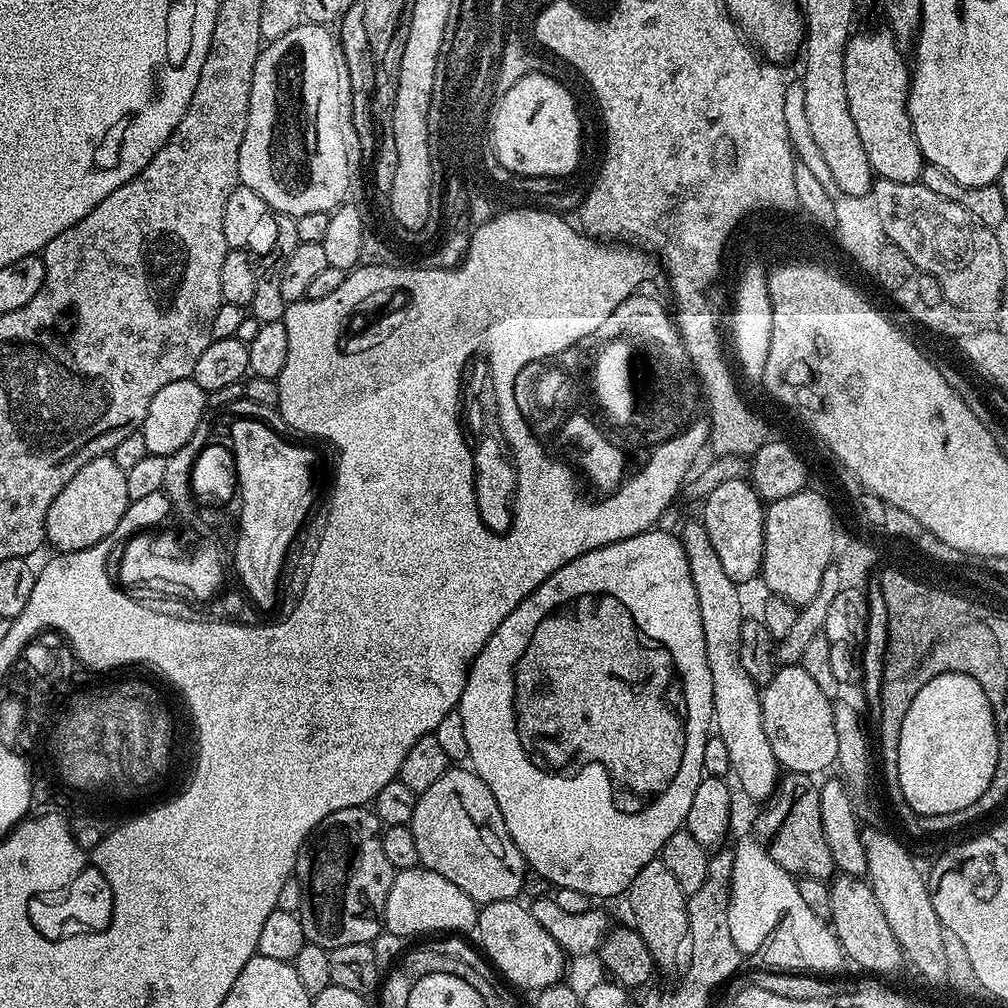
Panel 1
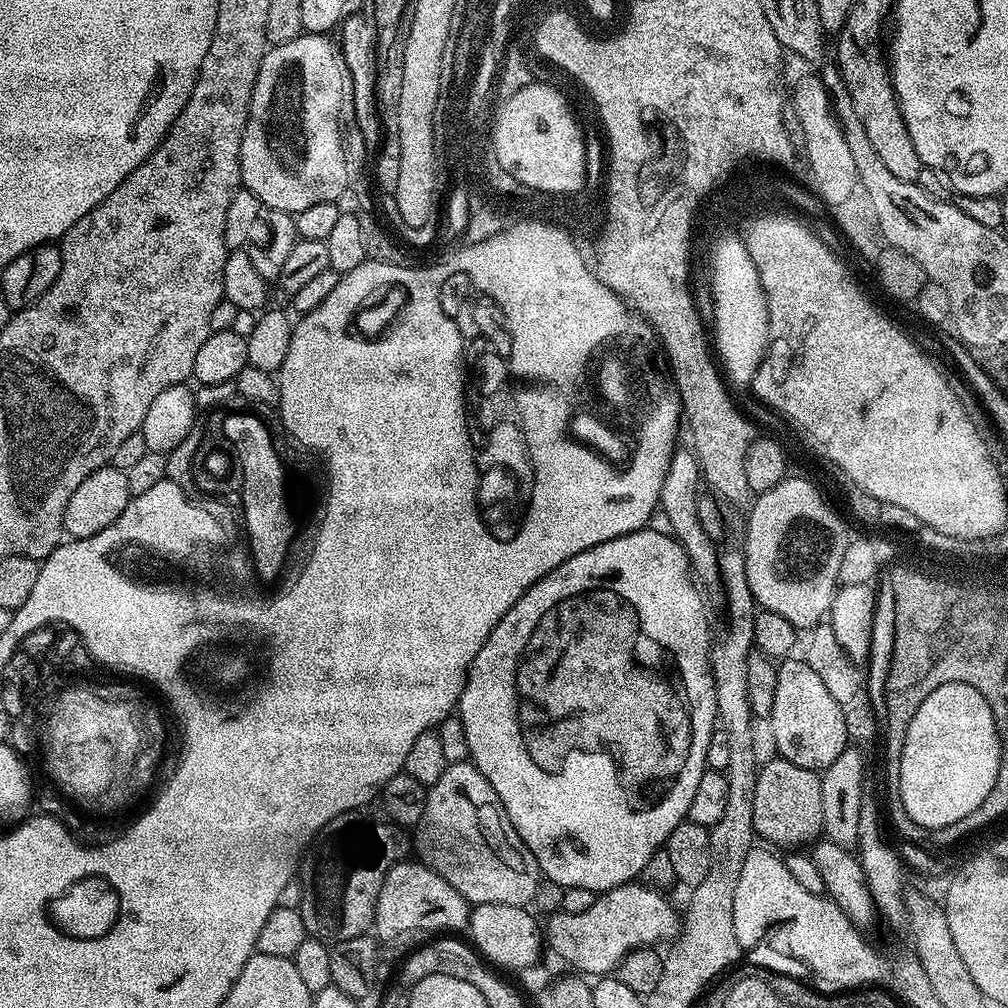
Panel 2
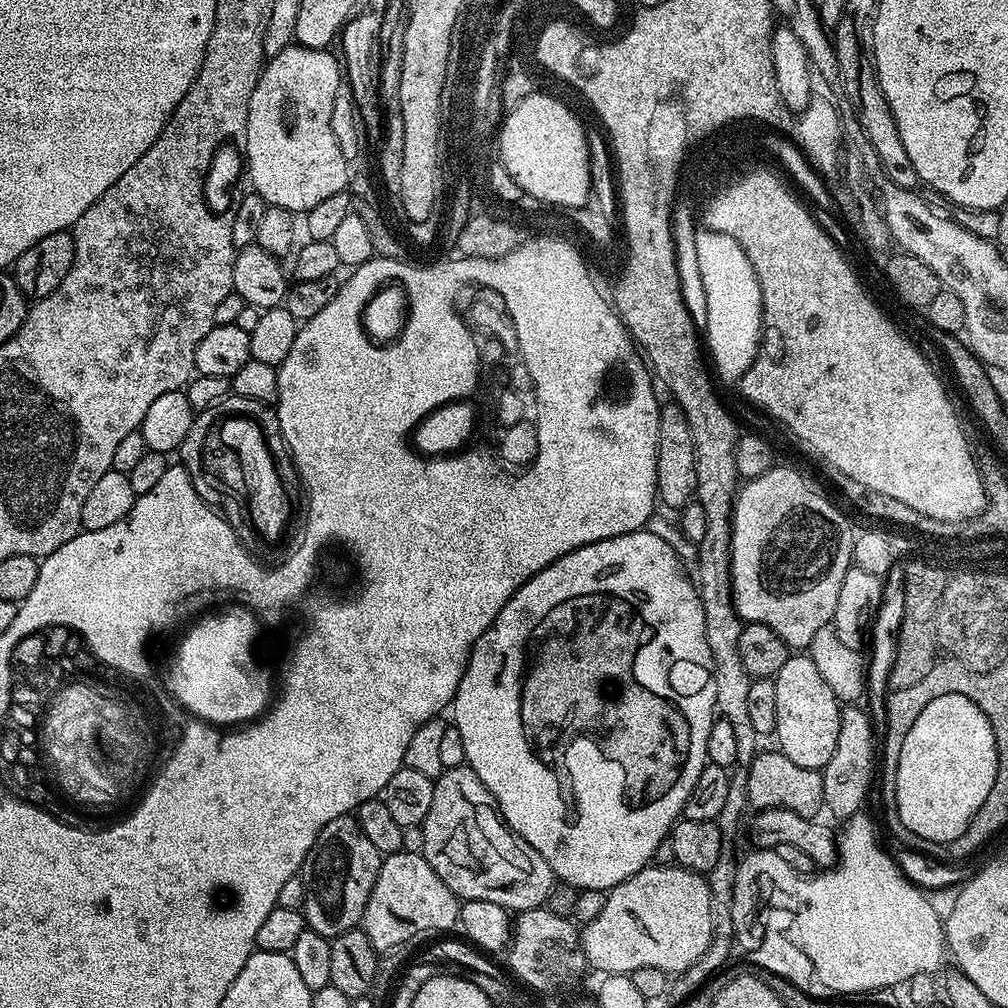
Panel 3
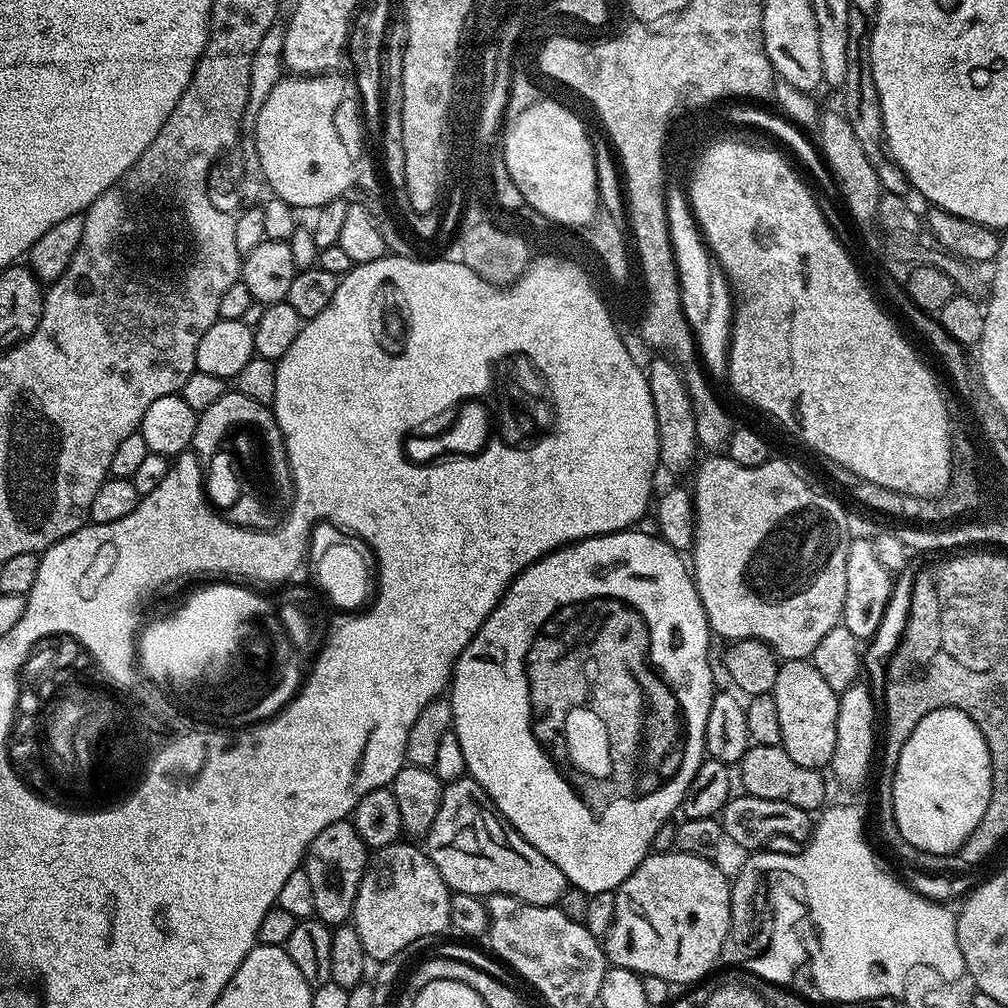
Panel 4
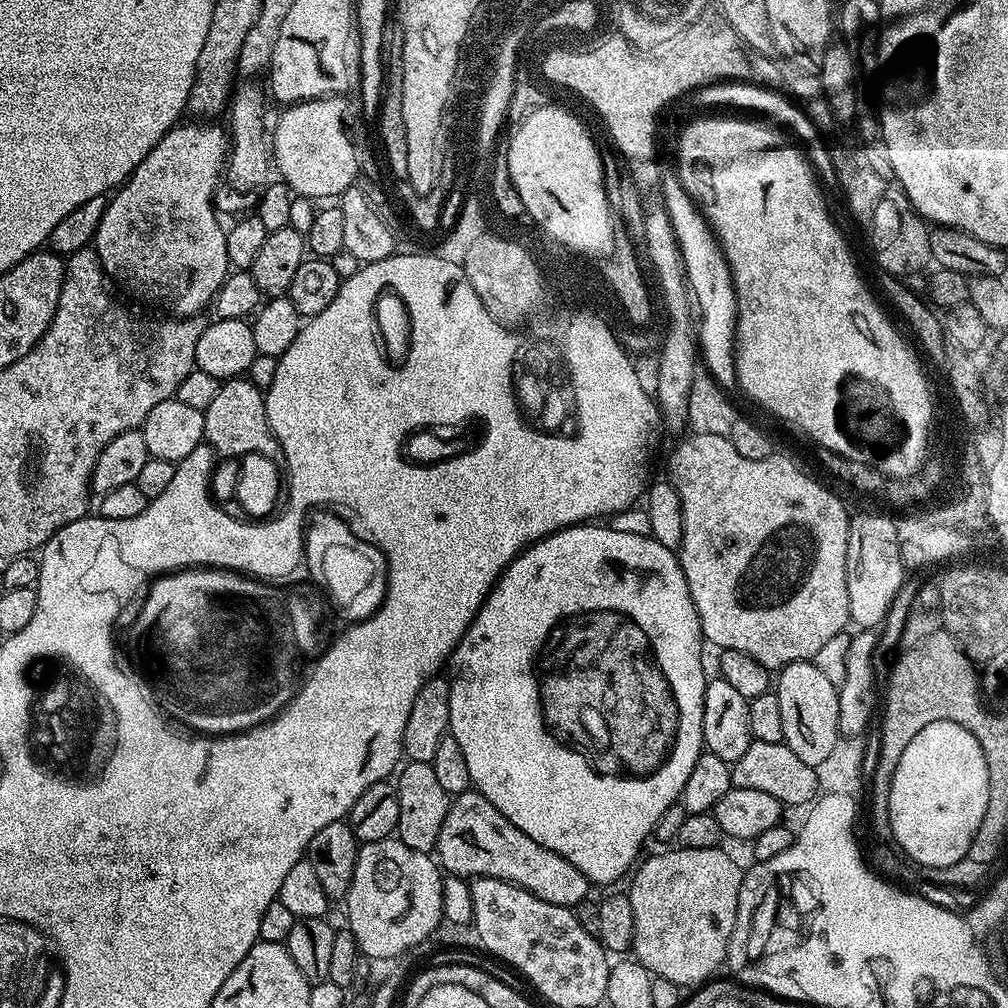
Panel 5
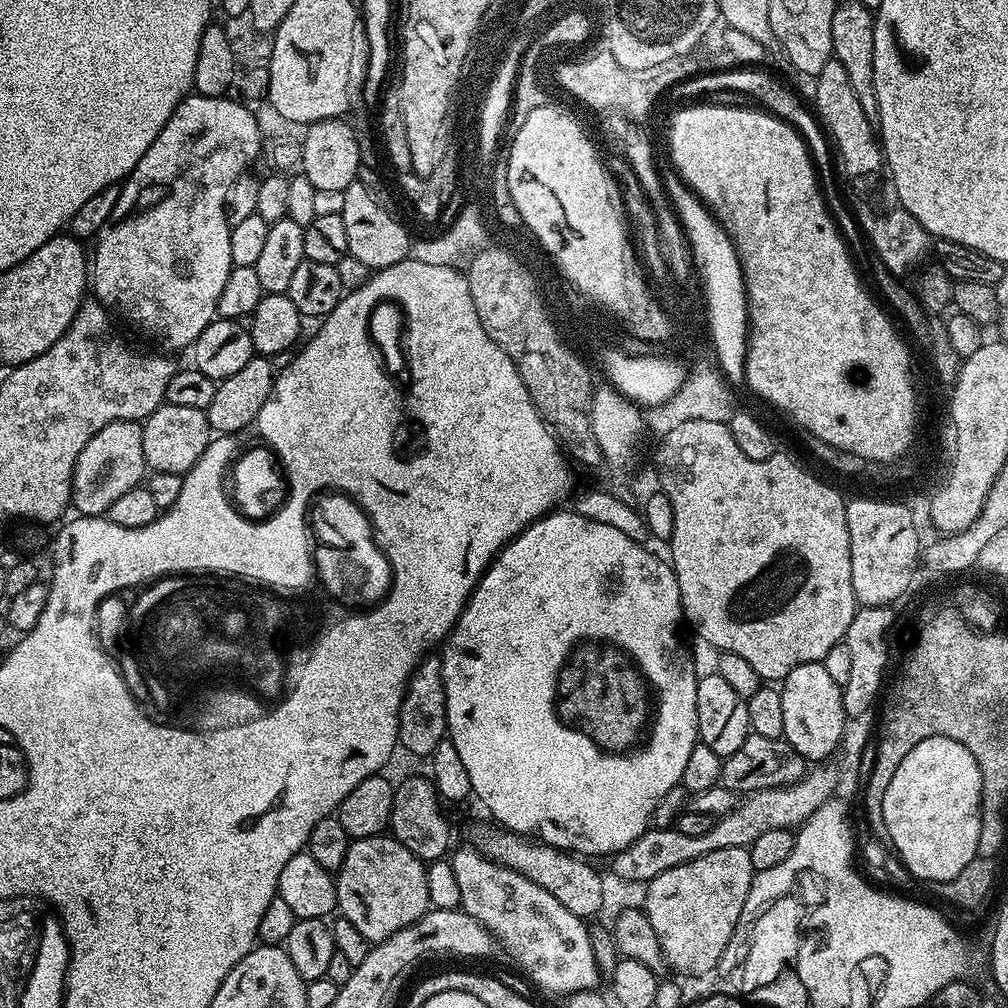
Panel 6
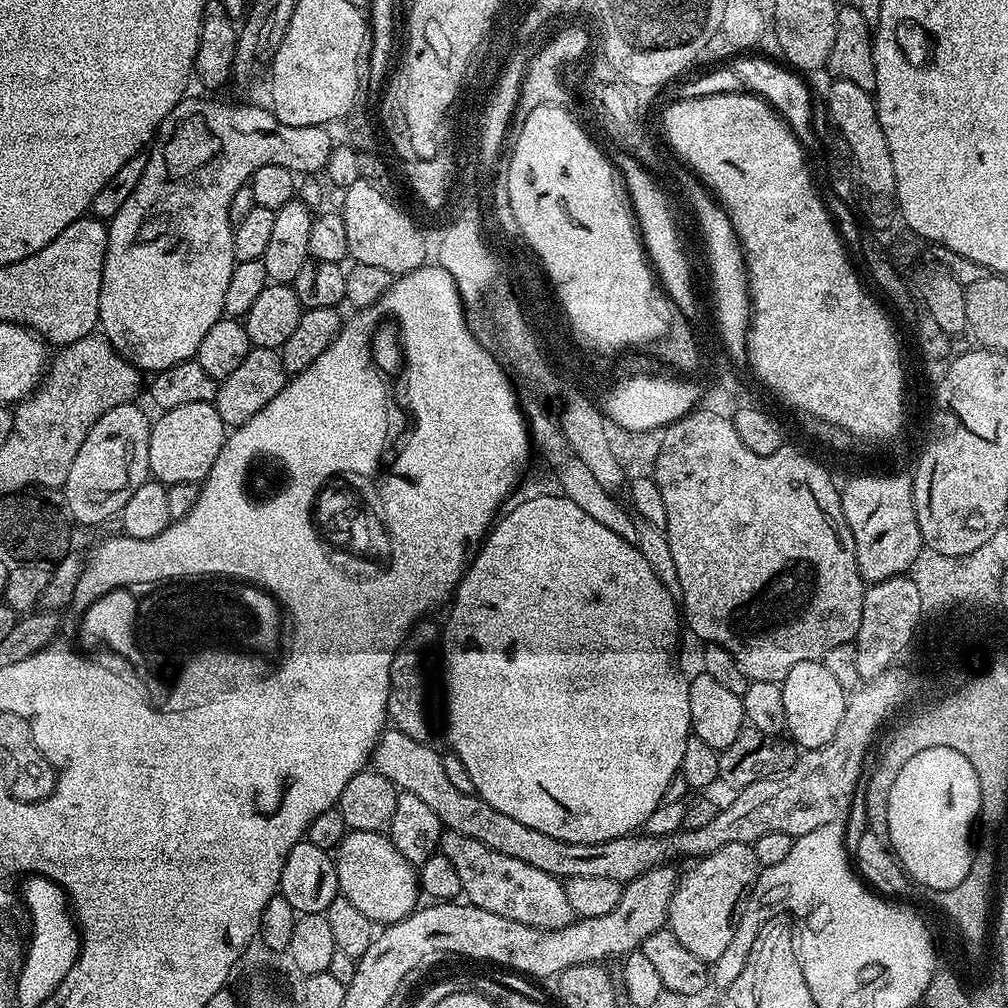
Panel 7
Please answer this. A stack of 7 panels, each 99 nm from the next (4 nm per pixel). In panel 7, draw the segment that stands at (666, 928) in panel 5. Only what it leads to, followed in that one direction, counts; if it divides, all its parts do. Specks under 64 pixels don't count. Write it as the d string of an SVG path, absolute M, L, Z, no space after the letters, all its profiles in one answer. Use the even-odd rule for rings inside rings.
M731 844L714 854L697 859L688 873L679 877L668 907L667 927L690 950L705 962L715 962L726 954L726 946L736 937L738 914L748 903L756 878L762 869L750 844Z

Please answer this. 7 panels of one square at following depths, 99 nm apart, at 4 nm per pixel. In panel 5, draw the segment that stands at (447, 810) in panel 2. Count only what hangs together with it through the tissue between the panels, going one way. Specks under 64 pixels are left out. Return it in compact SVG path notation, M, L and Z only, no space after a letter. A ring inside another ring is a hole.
M475 790L464 791L449 803L446 822L442 822L442 830L438 834L434 852L438 857L441 869L447 875L465 878L478 876L498 878L502 882L522 886L526 890L530 890L530 894L542 898L542 902L550 902L554 906L575 909L576 904L582 903L590 896L590 892L588 892L590 882L582 874L582 870L578 870L578 866L570 866L570 862L566 862L566 858L554 854L554 850L546 850L546 846L534 842L534 838L522 834L522 830L518 830L518 826L510 823L482 793Z

